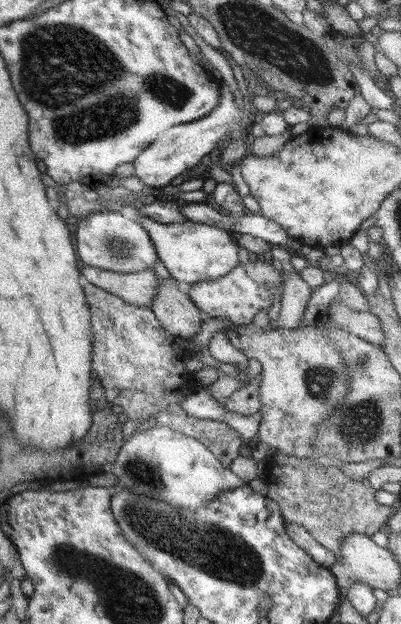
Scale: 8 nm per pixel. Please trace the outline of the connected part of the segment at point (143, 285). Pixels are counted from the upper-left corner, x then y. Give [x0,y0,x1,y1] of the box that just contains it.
[81,264,159,307]

